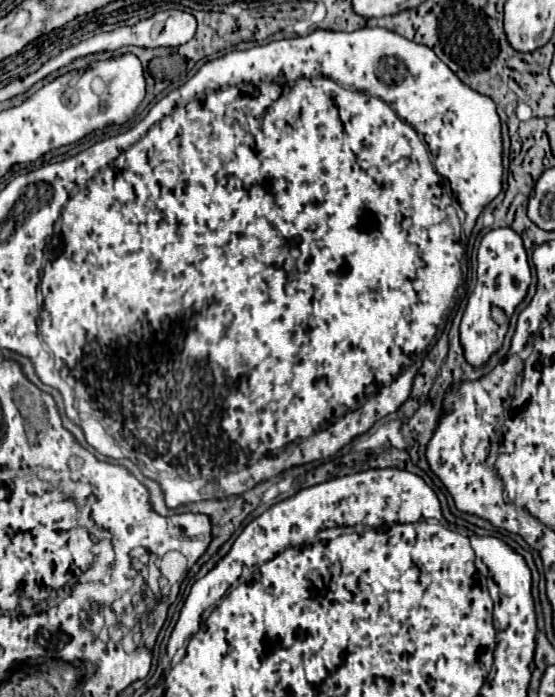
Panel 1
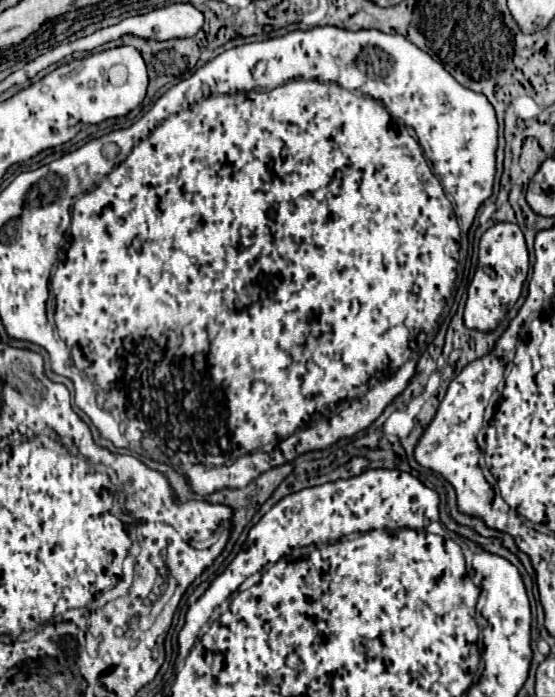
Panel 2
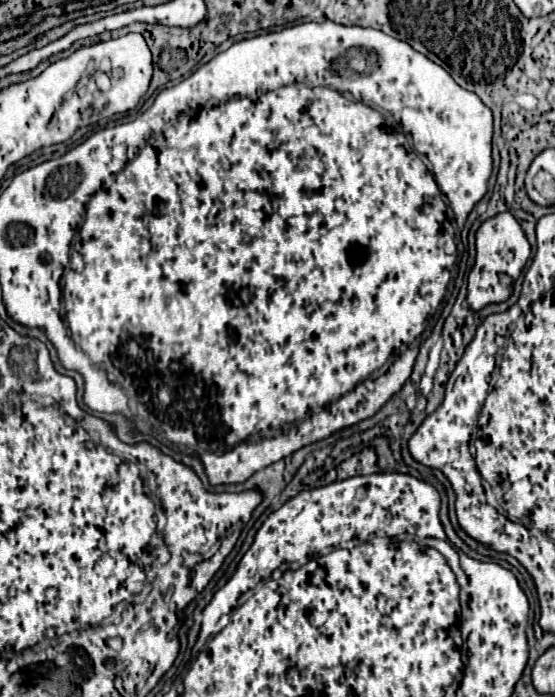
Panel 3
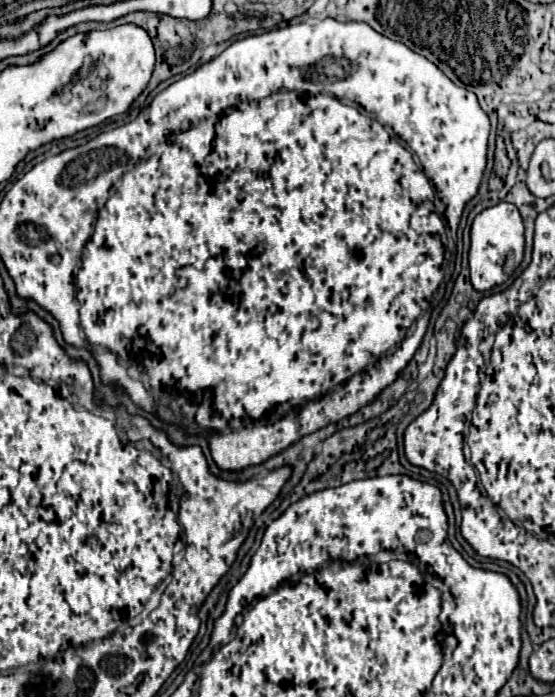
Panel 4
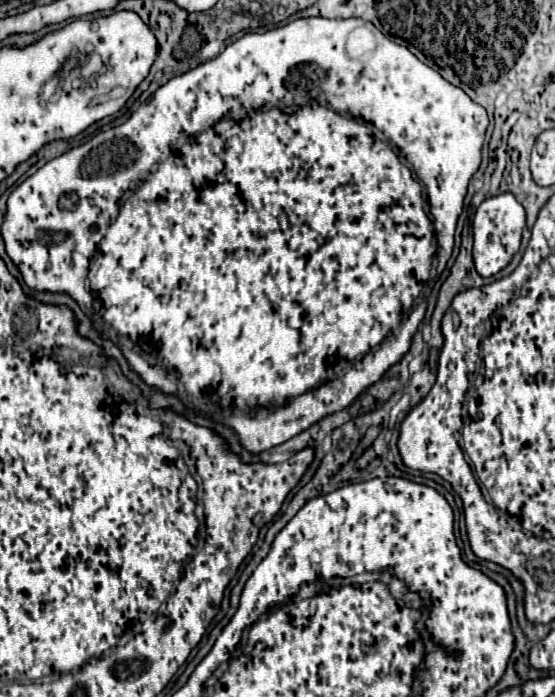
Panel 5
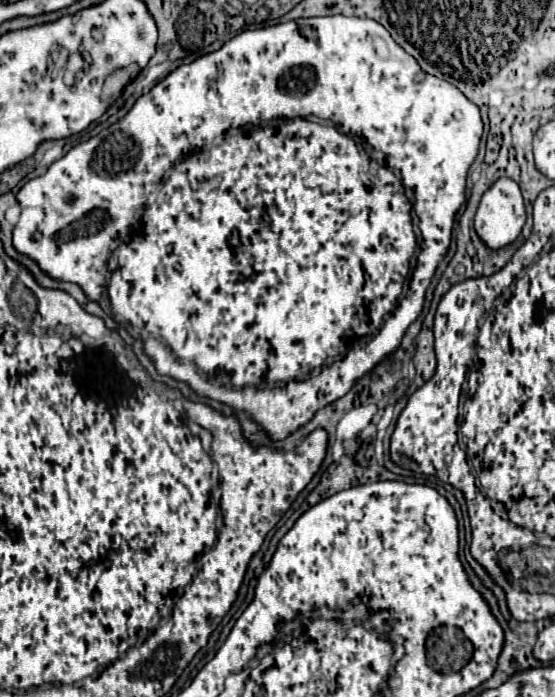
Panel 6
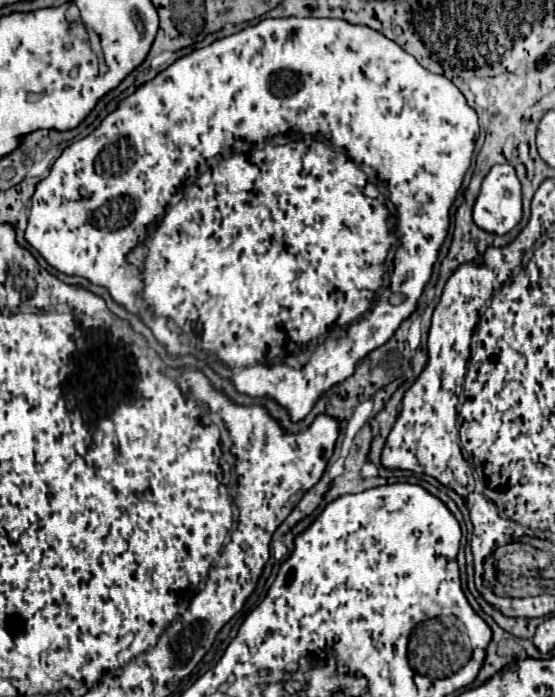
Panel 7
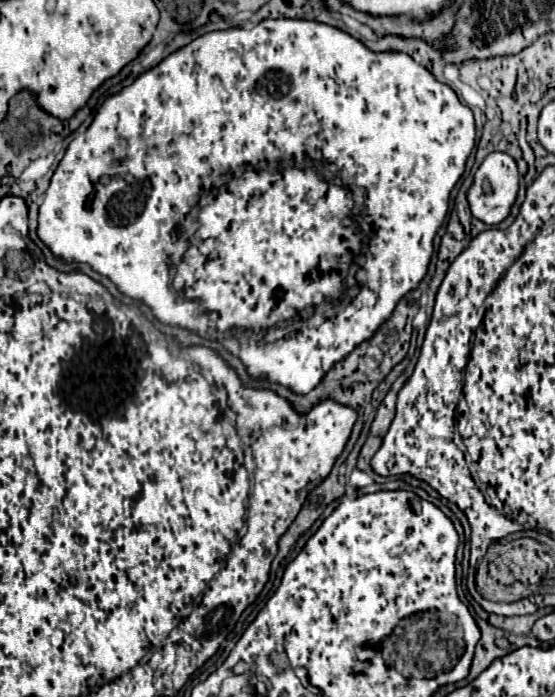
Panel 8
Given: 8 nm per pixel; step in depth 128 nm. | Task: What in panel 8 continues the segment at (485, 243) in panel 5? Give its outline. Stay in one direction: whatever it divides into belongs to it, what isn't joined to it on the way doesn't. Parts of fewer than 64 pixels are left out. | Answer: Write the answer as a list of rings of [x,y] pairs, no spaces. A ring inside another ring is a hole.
[[[504,152],[488,154],[474,176],[472,188],[468,190],[468,202],[470,202],[470,210],[474,218],[482,220],[488,226],[500,224],[504,218],[508,218],[516,202],[516,194],[518,194],[518,168],[516,168],[514,158]]]

